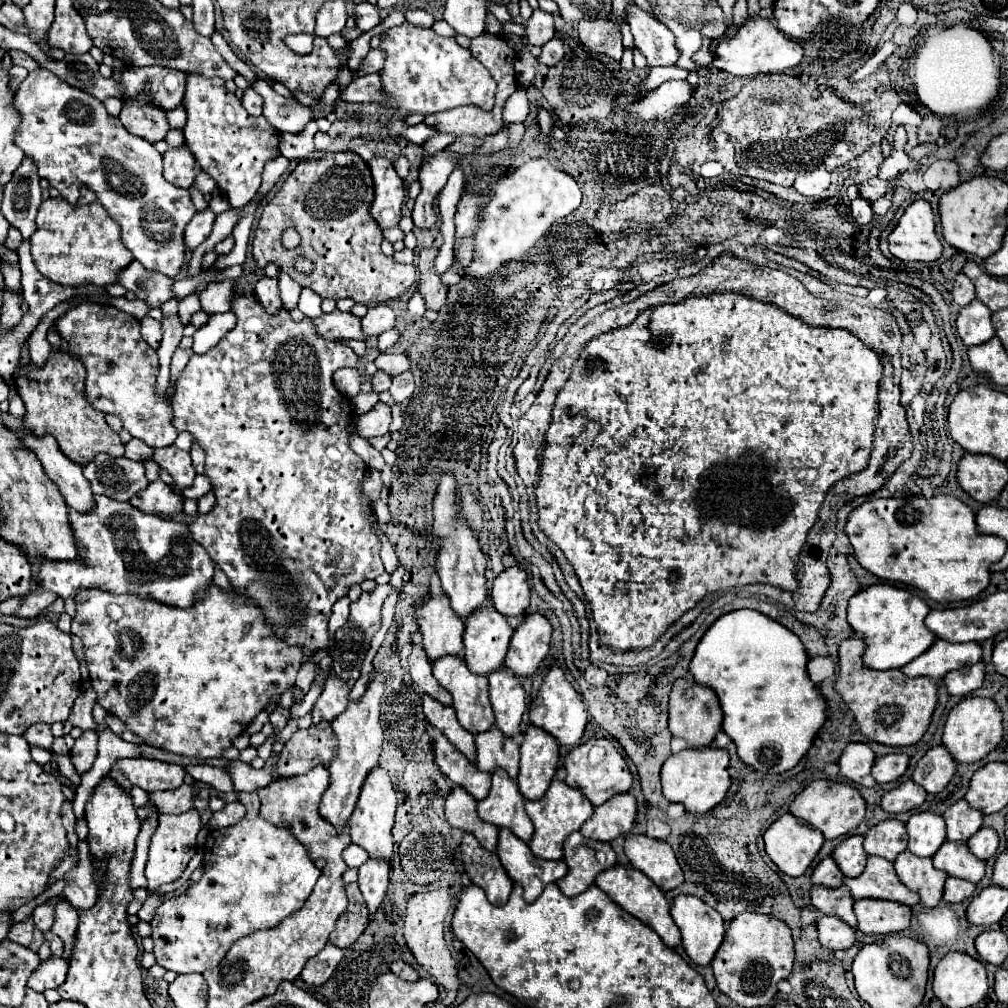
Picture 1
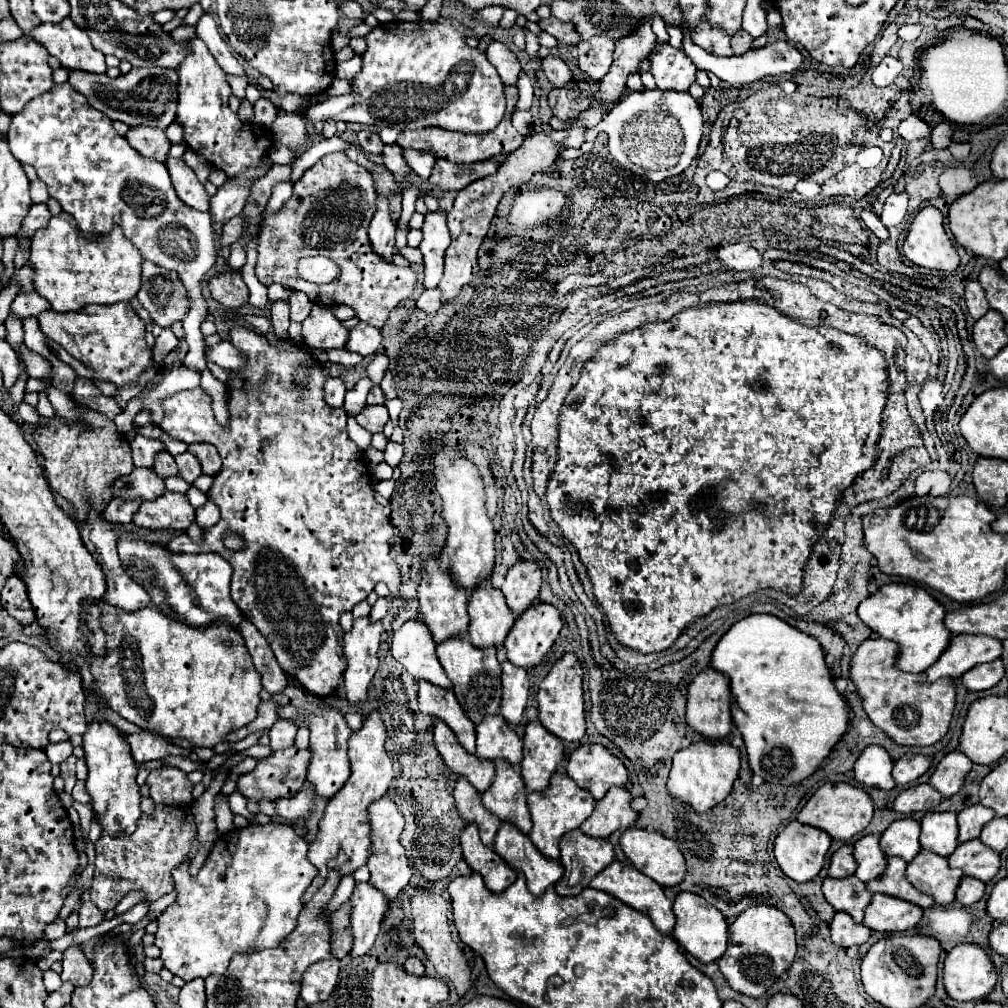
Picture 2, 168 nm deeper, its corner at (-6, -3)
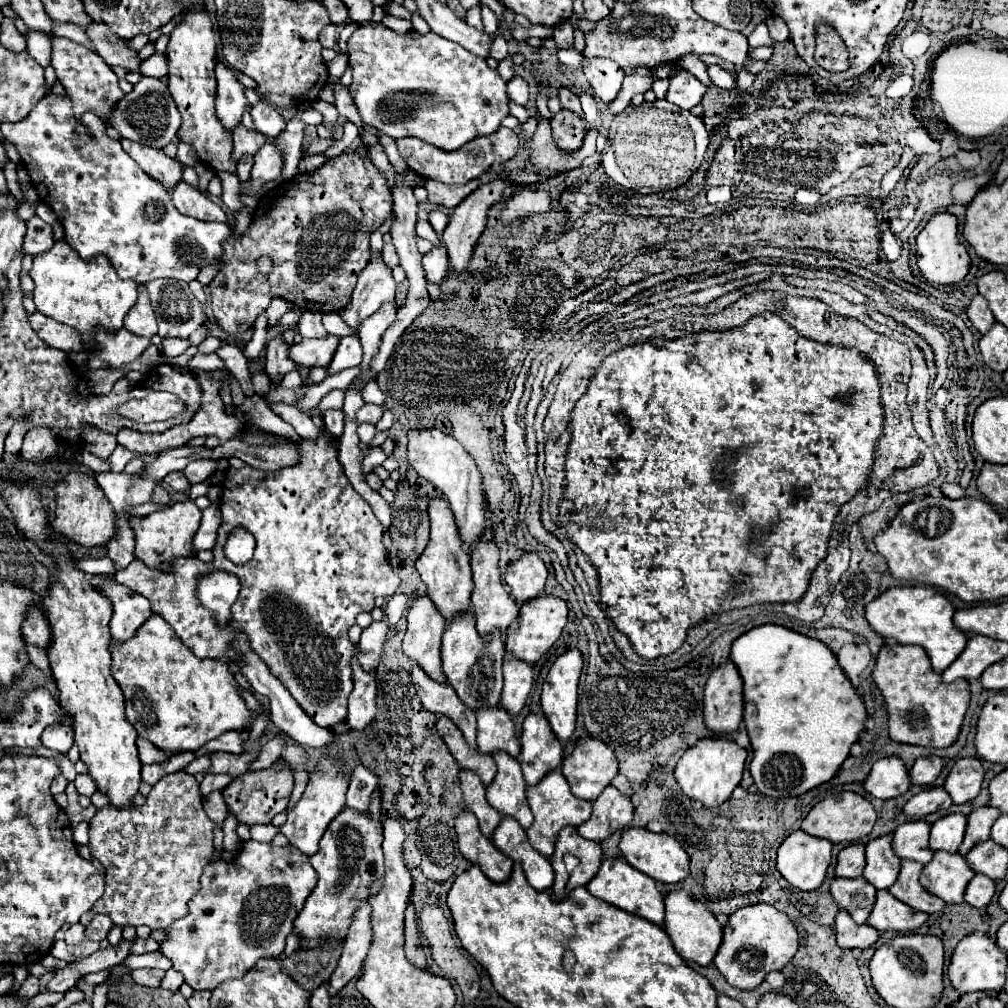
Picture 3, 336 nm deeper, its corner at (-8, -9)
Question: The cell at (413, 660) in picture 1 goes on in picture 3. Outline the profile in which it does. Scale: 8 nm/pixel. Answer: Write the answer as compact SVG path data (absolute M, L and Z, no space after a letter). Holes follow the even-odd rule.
M427 596L417 598L407 612L407 634L403 640L403 652L413 662L423 666L429 678L445 682L441 670L441 636L445 628L443 616Z

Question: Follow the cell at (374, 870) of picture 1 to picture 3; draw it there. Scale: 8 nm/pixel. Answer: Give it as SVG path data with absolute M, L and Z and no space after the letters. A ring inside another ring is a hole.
M365 902L355 912L355 920L349 928L347 940L343 944L343 952L335 972L329 978L329 992L335 996L349 980L359 976L363 968L363 958L371 946L371 906Z

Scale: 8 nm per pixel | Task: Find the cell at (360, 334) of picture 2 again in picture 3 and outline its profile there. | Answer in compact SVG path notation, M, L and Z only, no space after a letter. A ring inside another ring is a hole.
M345 336L339 340L339 346L335 350L335 356L331 360L331 364L327 366L327 372L329 376L331 374L337 374L345 368L353 368L353 366L359 366L361 364L361 356L363 356L363 350L361 350L361 342L357 336Z

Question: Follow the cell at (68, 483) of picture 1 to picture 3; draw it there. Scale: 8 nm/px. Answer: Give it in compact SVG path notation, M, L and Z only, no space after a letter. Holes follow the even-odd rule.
M111 576L103 582L103 594L113 604L113 618L109 626L115 642L125 642L135 636L137 628L141 628L153 614L151 604L143 596L117 584Z

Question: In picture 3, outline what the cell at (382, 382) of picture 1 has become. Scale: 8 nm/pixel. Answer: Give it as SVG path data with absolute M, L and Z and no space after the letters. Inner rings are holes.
M365 404L359 412L357 412L357 424L377 424L383 416L383 408L375 406L375 404Z

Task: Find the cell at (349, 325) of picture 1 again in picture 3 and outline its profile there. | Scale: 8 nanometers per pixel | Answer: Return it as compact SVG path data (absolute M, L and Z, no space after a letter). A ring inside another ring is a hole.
M325 336L319 340L299 340L291 346L291 360L301 368L315 368L315 366L327 366L331 362L331 356L335 354L335 348L339 344L337 336Z

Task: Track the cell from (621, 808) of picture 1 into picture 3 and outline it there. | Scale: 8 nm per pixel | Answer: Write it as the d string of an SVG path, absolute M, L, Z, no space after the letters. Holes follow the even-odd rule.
M607 786L599 798L593 802L593 812L587 822L583 822L577 832L587 838L601 842L613 832L623 830L633 820L633 804L629 796L621 794L617 788Z

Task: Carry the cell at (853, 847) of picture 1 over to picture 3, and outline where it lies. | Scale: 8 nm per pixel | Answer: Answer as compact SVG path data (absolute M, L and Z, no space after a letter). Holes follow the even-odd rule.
M893 834L869 840L867 844L867 866L863 876L877 888L889 888L901 870L901 858L893 852Z

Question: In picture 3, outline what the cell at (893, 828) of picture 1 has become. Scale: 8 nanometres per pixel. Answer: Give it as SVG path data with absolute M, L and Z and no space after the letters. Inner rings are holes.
M925 820L901 824L895 830L895 838L893 838L895 854L899 858L927 864L933 856L933 850L929 846L929 828L931 828L931 824Z

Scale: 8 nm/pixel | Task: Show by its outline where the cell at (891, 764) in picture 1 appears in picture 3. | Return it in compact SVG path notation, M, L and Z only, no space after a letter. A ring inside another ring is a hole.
M921 756L921 758L917 758L913 770L909 772L911 774L911 784L917 784L917 786L931 784L941 774L943 766L945 766L945 760L939 758L939 756Z

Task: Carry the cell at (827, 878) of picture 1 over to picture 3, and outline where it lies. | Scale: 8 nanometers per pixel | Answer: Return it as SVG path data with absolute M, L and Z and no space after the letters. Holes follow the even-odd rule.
M851 844L843 848L837 856L835 874L841 878L859 878L865 868L865 846L863 844Z

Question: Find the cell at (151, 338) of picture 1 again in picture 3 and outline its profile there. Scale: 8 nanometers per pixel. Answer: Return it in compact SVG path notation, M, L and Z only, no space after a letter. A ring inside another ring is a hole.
M165 338L163 344L161 344L161 350L165 352L165 358L167 358L169 362L173 362L173 358L177 358L179 354L183 354L189 346L191 346L189 340L179 340L179 338L169 340L169 338Z

